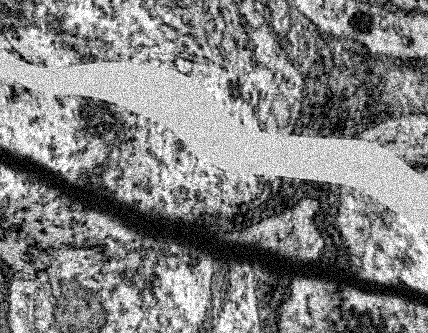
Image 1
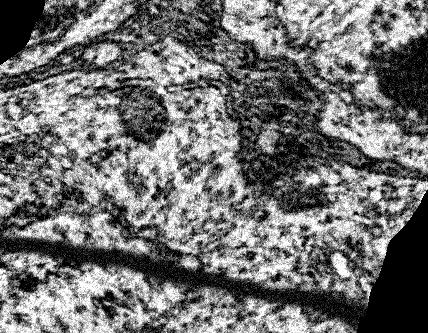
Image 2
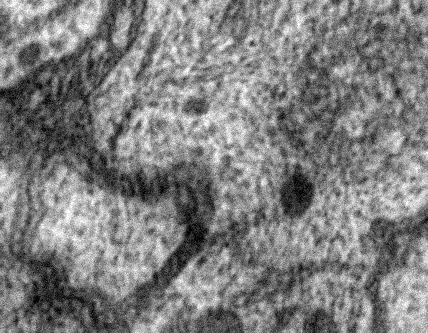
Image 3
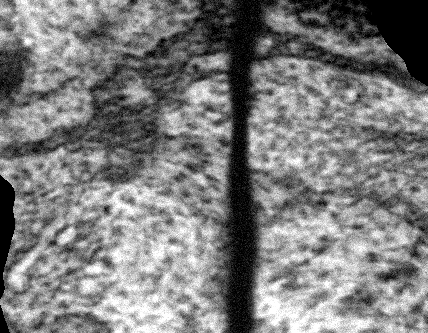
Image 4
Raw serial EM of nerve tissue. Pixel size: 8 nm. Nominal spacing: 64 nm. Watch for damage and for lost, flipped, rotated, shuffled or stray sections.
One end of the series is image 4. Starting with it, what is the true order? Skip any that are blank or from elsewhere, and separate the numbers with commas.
4, 2, 1, 3

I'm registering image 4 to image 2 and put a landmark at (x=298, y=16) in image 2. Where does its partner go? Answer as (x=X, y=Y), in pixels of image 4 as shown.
(x=96, y=3)

